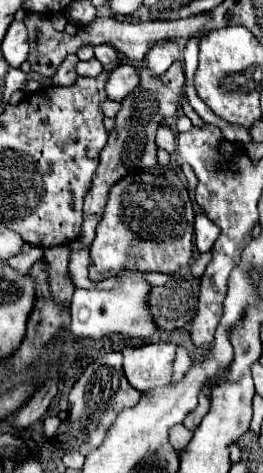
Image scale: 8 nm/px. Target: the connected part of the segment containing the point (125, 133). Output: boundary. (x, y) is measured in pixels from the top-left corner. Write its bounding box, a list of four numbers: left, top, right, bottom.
[82,63,185,247]

